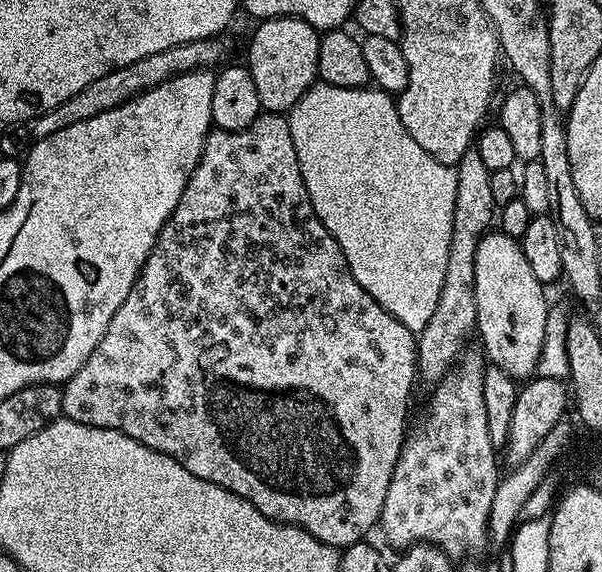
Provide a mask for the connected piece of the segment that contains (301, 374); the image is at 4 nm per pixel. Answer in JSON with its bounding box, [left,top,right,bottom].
[61,112,418,551]

